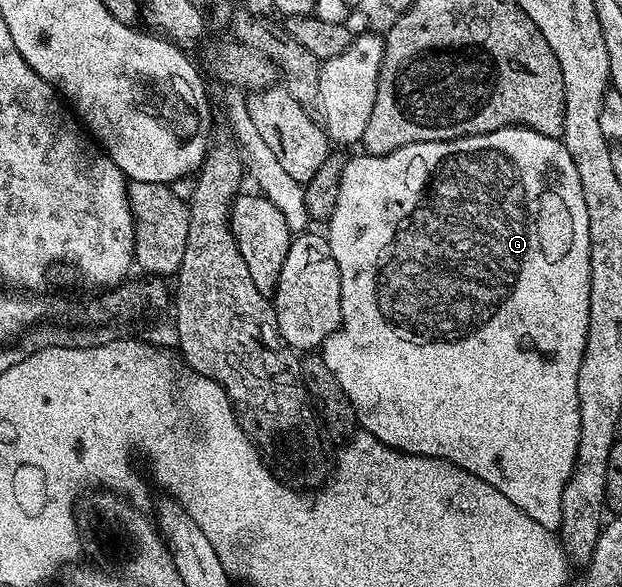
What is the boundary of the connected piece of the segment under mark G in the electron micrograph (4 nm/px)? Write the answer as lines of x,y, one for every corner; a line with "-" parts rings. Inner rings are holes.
508,126
499,128
495,132
463,136
455,140
442,142
416,142
407,144
390,154
358,153
358,158
350,157
343,168
343,176
339,180
339,200
335,204
335,212
327,223
327,237
329,247
335,256
335,264
339,264
341,277
341,327
326,340
319,353
321,359
331,368
331,376
339,380
339,388
352,404
357,417
357,426
364,433
375,436
383,444
393,450
401,450
404,454
418,454
428,458
442,458
453,462
459,468
479,476
491,488
503,492
515,508
519,508
531,520
543,524
543,528
557,532
561,529
563,516
563,490
575,468
575,458
579,448
579,364
583,364
583,352
587,344
587,330
589,328
589,313
591,312
591,252
589,251
589,221
587,220
587,204
583,200
583,188
579,180
579,172
575,172
575,160
571,160
571,152
567,152
565,143
560,138
543,136
526,126

